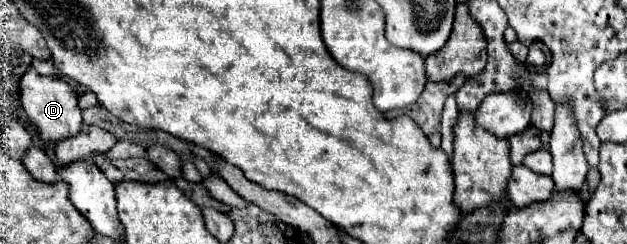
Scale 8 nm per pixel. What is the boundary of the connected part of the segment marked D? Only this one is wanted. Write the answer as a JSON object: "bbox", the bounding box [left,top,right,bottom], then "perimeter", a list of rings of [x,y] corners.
{"bbox":[21,69,83,143],"perimeter":[[[29,69],[29,73],[21,77],[21,105],[29,123],[37,129],[39,139],[45,143],[59,143],[81,133],[83,117],[79,109],[79,97],[71,85],[57,77],[43,77],[35,69]]]}

